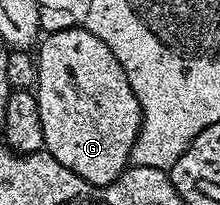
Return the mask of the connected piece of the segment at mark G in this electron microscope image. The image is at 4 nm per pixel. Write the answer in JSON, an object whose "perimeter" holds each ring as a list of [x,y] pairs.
{"perimeter":[[[78,26],[48,33],[40,41],[35,59],[44,151],[95,186],[115,182],[130,167],[129,155],[141,129],[141,107],[119,58],[107,50],[107,42]]]}

